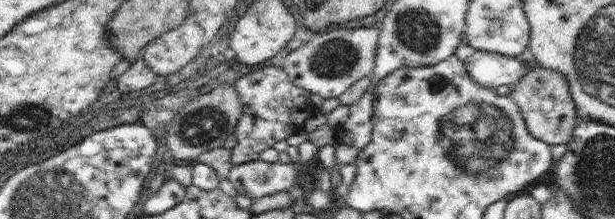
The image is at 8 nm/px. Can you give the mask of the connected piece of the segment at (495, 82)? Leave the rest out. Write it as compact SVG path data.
M477 50L466 59L467 73L487 88L510 85L528 72L528 59L506 57L496 52Z

